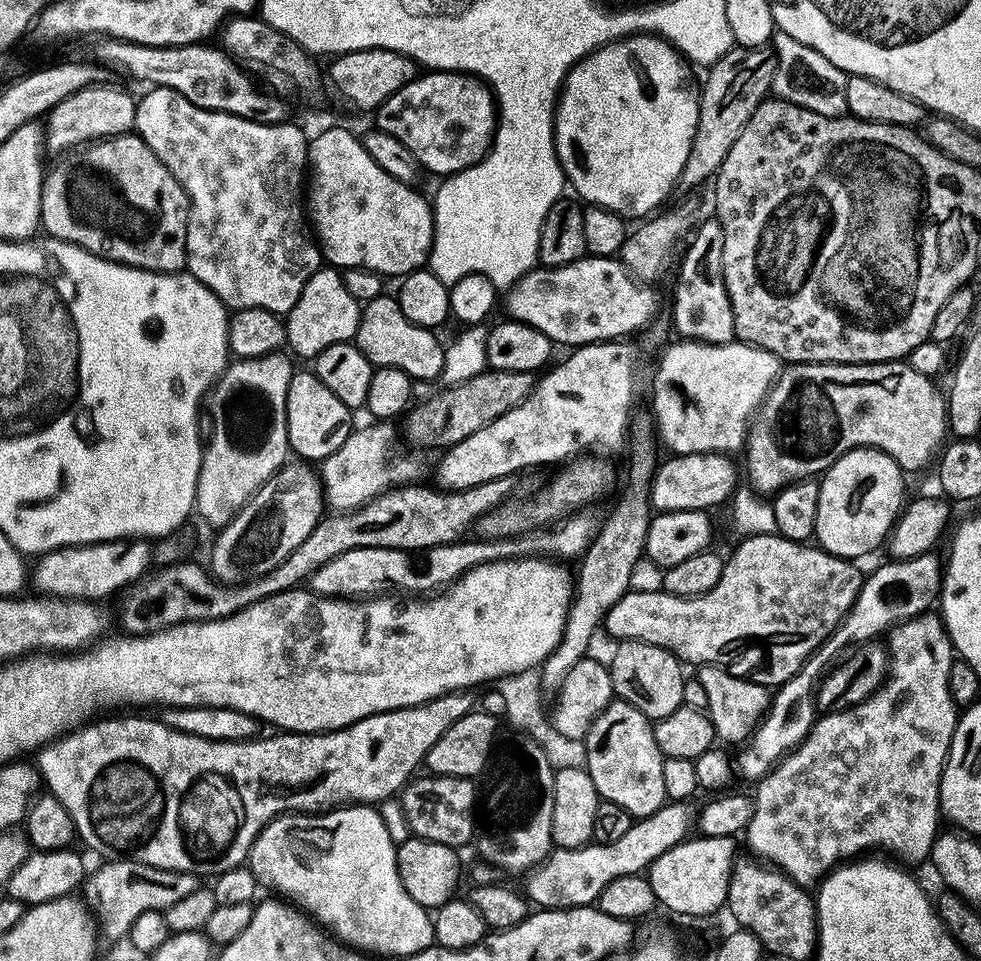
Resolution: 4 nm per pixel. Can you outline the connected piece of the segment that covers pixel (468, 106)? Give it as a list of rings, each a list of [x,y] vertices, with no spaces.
[[[428,72],[417,75],[398,94],[394,94],[378,109],[380,116],[379,131],[390,134],[390,138],[398,138],[410,154],[420,164],[425,173],[433,172],[439,178],[457,176],[475,164],[480,164],[492,149],[496,141],[496,125],[498,123],[498,105],[491,88],[475,76],[466,76],[458,72]]]

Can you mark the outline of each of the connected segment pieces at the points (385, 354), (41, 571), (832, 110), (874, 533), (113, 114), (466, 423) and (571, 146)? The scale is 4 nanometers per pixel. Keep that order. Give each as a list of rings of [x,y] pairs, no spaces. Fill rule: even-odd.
[[[391,295],[380,296],[374,302],[363,305],[360,313],[360,325],[355,338],[355,345],[362,354],[372,363],[373,369],[393,368],[402,370],[414,382],[420,380],[439,381],[444,373],[445,345],[440,345],[440,340],[431,328],[414,326],[406,314],[402,314],[399,299],[390,298]]]
[[[137,538],[135,540],[111,540],[105,544],[84,544],[81,548],[59,548],[57,552],[45,552],[43,556],[39,557],[35,561],[34,567],[30,572],[30,584],[34,589],[37,588],[39,595],[44,598],[51,598],[53,600],[83,600],[93,602],[104,602],[107,596],[112,596],[123,593],[126,589],[130,588],[137,580],[143,580],[145,576],[149,575],[150,569],[148,568],[152,564],[152,548],[153,545],[149,541],[143,538]]]
[[[777,31],[773,37],[773,51],[776,50],[776,74],[773,76],[773,95],[777,99],[790,101],[800,108],[808,109],[822,117],[834,118],[849,115],[847,72],[838,70],[828,58],[785,32]]]
[[[856,448],[850,454],[846,454],[834,467],[825,472],[819,481],[815,543],[832,556],[853,562],[860,562],[863,556],[868,556],[879,548],[883,549],[906,507],[904,480],[906,473],[900,469],[898,462],[894,462],[892,456],[887,456],[878,448]]]
[[[97,86],[66,98],[46,117],[46,148],[49,153],[68,154],[97,140],[110,140],[113,136],[126,136],[136,126],[137,97],[113,86]]]
[[[489,370],[478,378],[470,378],[470,382],[462,382],[462,386],[437,391],[437,396],[430,397],[425,404],[416,404],[407,413],[408,438],[420,448],[450,449],[478,434],[478,430],[486,430],[486,426],[498,422],[498,418],[505,414],[510,414],[510,410],[518,410],[518,406],[530,398],[537,383],[538,376],[534,372]]]
[[[647,34],[633,36],[615,44],[609,44],[608,47],[601,48],[594,55],[587,56],[581,64],[576,65],[572,69],[572,73],[564,81],[558,107],[554,112],[556,122],[556,153],[560,159],[561,166],[564,167],[567,183],[571,187],[572,184],[576,187],[577,194],[575,193],[575,195],[585,205],[605,208],[611,212],[617,212],[619,216],[625,218],[633,218],[632,216],[648,218],[653,214],[659,213],[668,204],[666,203],[668,195],[672,191],[674,193],[677,191],[680,175],[686,166],[686,158],[690,158],[690,150],[692,149],[694,134],[698,126],[698,118],[700,117],[700,92],[698,91],[698,84],[692,81],[691,70],[693,71],[689,61],[685,60],[667,40],[662,40],[659,36],[649,36]]]

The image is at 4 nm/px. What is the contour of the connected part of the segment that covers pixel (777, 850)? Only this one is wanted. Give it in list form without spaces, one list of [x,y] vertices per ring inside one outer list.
[[[936,614],[919,616],[915,620],[907,621],[905,624],[892,628],[886,640],[888,641],[886,651],[890,657],[888,679],[884,681],[880,689],[866,703],[859,704],[856,708],[851,708],[845,712],[830,712],[821,715],[817,719],[812,733],[806,737],[804,744],[784,757],[772,772],[760,781],[755,789],[757,790],[756,796],[754,795],[756,813],[746,833],[748,844],[752,847],[751,855],[759,858],[765,865],[783,872],[802,888],[815,889],[845,862],[852,862],[865,854],[875,853],[872,852],[875,848],[889,852],[889,854],[884,854],[903,862],[905,865],[927,865],[929,863],[932,847],[936,844],[937,836],[941,835],[942,832],[942,827],[940,828],[940,824],[942,825],[940,783],[950,754],[950,746],[954,742],[954,730],[958,719],[958,709],[950,694],[950,670],[954,663],[952,640],[948,636],[948,627],[944,624],[943,619],[939,615],[934,615]]]

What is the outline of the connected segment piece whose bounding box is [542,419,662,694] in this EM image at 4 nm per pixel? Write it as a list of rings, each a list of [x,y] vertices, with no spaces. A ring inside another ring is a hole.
[[[637,419],[634,424],[634,435],[630,440],[630,453],[632,452],[632,469],[628,472],[628,489],[624,492],[624,497],[620,500],[620,505],[616,508],[616,513],[609,518],[608,522],[603,523],[602,529],[597,533],[596,539],[592,541],[591,547],[584,553],[579,561],[580,576],[578,572],[578,581],[574,590],[574,601],[572,604],[572,612],[568,616],[568,625],[564,631],[564,640],[558,646],[558,650],[554,650],[552,657],[542,665],[543,673],[543,689],[545,693],[559,693],[561,686],[566,682],[566,678],[570,678],[570,670],[574,670],[574,666],[578,666],[578,662],[582,662],[591,652],[592,639],[596,636],[596,631],[601,631],[602,625],[607,621],[608,612],[614,610],[614,606],[618,606],[618,602],[622,602],[622,598],[627,592],[633,591],[634,584],[632,579],[636,576],[636,567],[640,564],[640,559],[645,559],[648,550],[648,535],[650,534],[650,526],[654,519],[654,509],[652,506],[652,484],[656,480],[656,471],[660,469],[662,463],[661,449],[658,447],[658,432],[648,420]]]

